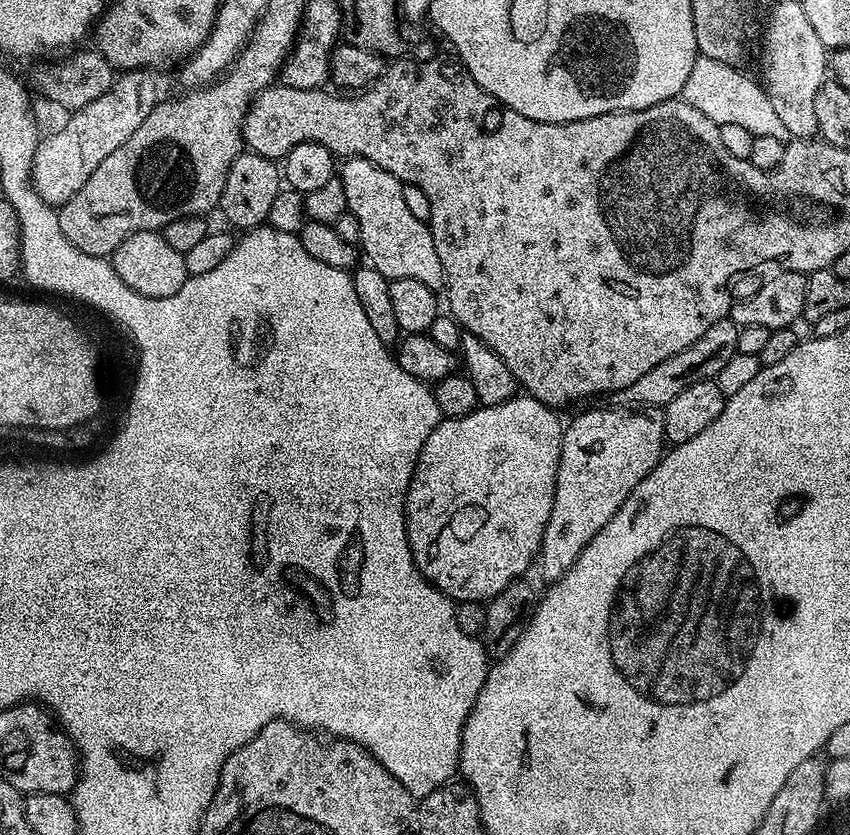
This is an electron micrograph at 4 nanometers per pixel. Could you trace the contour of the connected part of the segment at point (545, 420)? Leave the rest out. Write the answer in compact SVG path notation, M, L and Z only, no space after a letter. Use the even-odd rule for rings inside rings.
M517 394L511 400L491 406L477 406L473 412L465 416L441 419L440 425L426 438L422 446L420 460L416 463L416 469L412 475L412 481L408 487L408 493L404 496L404 517L408 530L408 541L414 562L418 570L431 580L432 585L442 590L453 602L462 600L478 600L487 602L493 600L506 586L510 586L515 580L525 575L528 567L533 567L540 551L542 534L546 530L546 522L550 522L550 510L554 510L554 490L558 478L558 462L560 451L564 441L564 428L555 411L547 404L538 402L533 396Z

